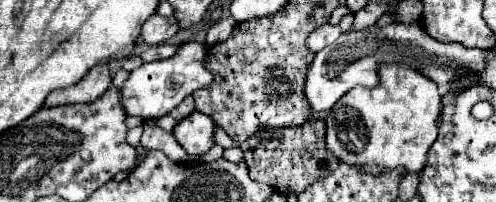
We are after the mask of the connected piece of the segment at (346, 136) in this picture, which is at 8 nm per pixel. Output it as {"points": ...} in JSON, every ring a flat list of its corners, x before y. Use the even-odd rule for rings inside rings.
{"points":[[396,63,380,65,380,85,374,89,354,87,350,89,336,107,332,107,326,115,326,147,340,159,340,163,356,165,370,175,384,175,386,171,404,169,404,175,420,173,428,161,428,149,438,135,440,125,440,93,438,85,424,77,422,73,402,67]]}

